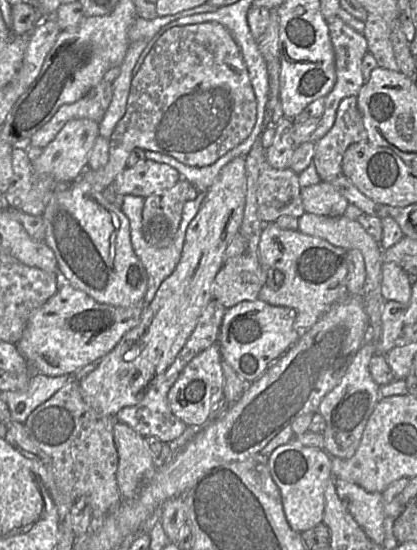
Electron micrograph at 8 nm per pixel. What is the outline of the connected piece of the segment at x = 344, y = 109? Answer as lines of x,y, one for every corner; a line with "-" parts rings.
357,97
344,98
337,109
332,128
315,146
312,163
323,182
331,182
342,174
342,160
347,148
354,143
367,141

